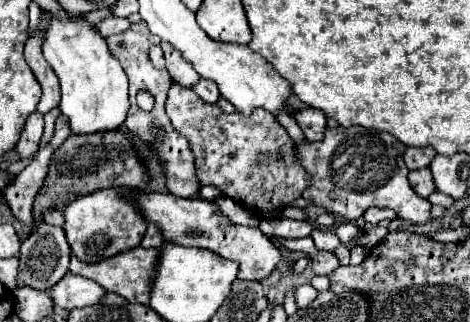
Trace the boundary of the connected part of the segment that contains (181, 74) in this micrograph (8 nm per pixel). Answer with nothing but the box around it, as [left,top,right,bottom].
[160,42,200,88]

